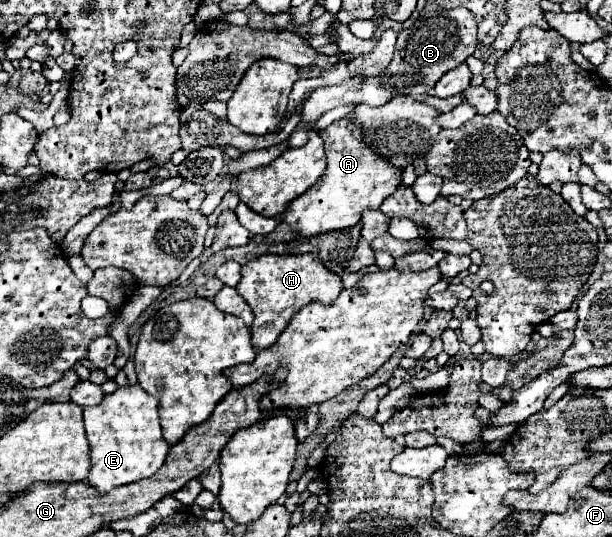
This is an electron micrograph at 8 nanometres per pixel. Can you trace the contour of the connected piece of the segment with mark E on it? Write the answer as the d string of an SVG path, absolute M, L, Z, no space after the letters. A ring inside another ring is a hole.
M137 384L117 388L117 392L105 396L101 404L85 408L85 432L91 448L91 470L85 480L89 486L105 494L111 488L151 478L163 466L169 444L161 436L157 404L157 398L145 394Z

